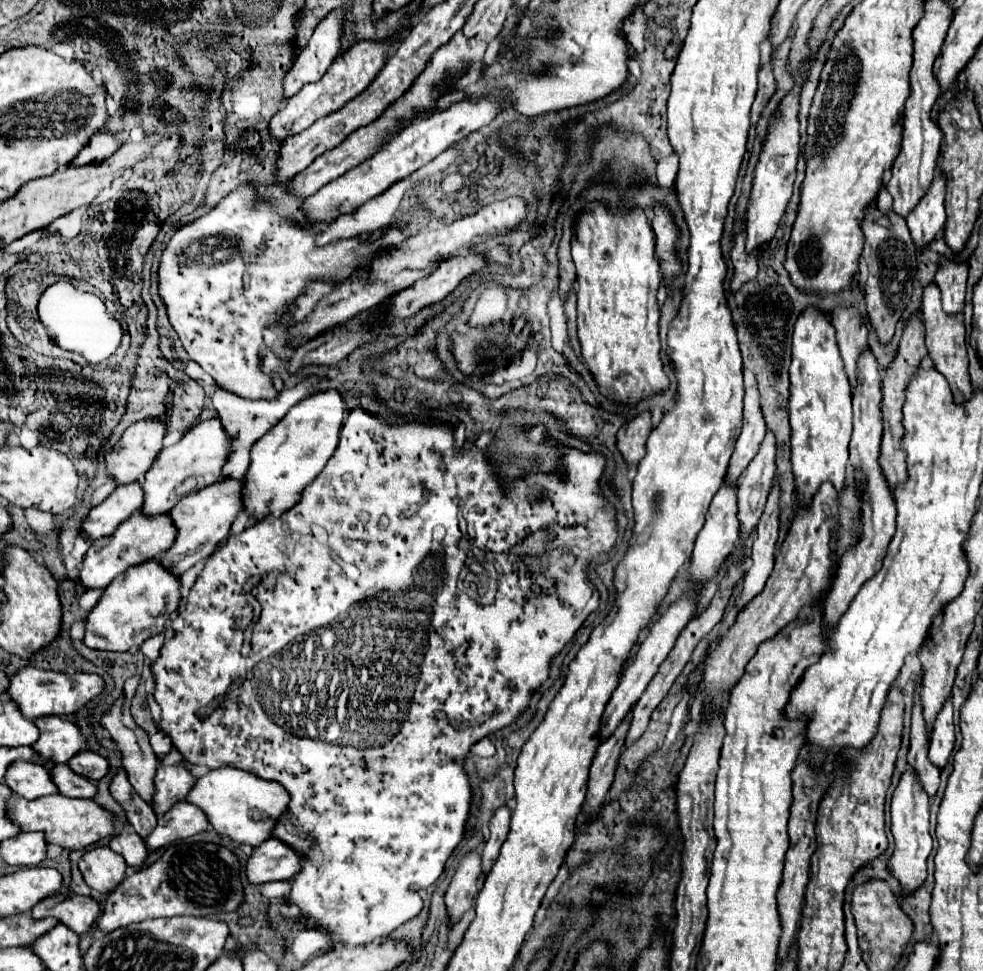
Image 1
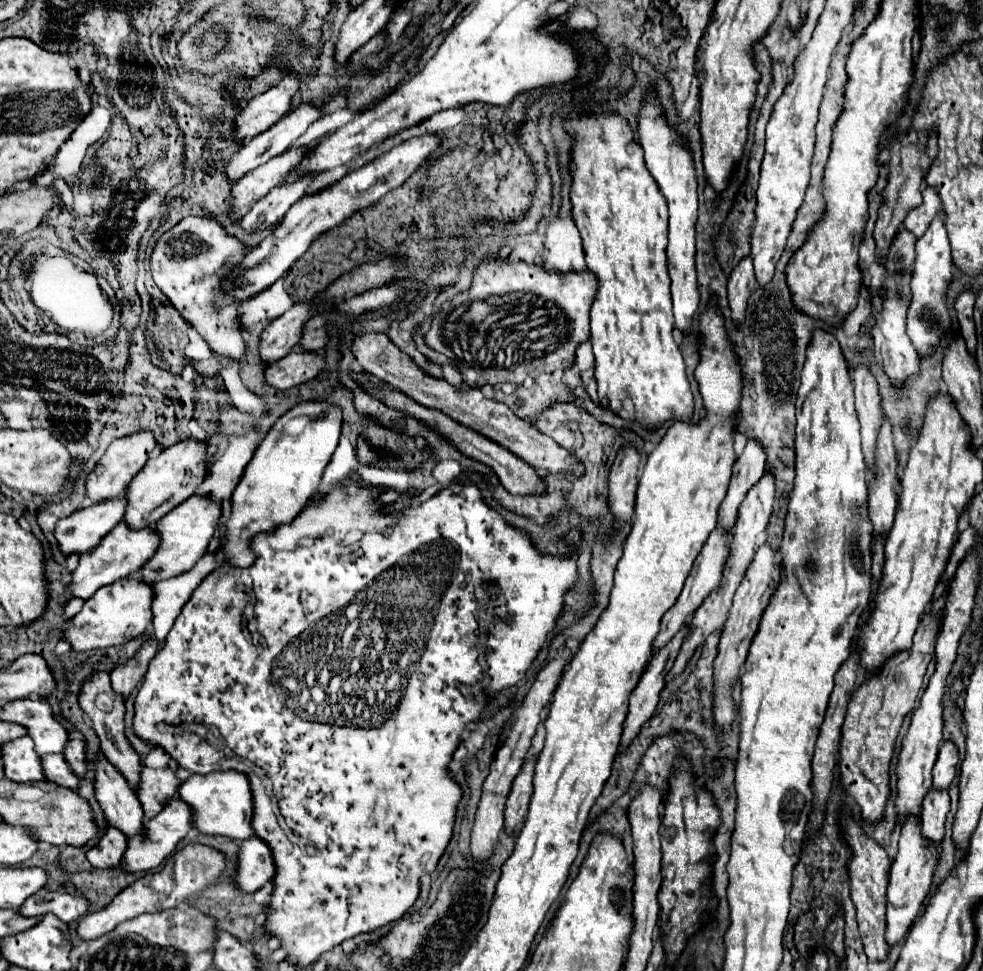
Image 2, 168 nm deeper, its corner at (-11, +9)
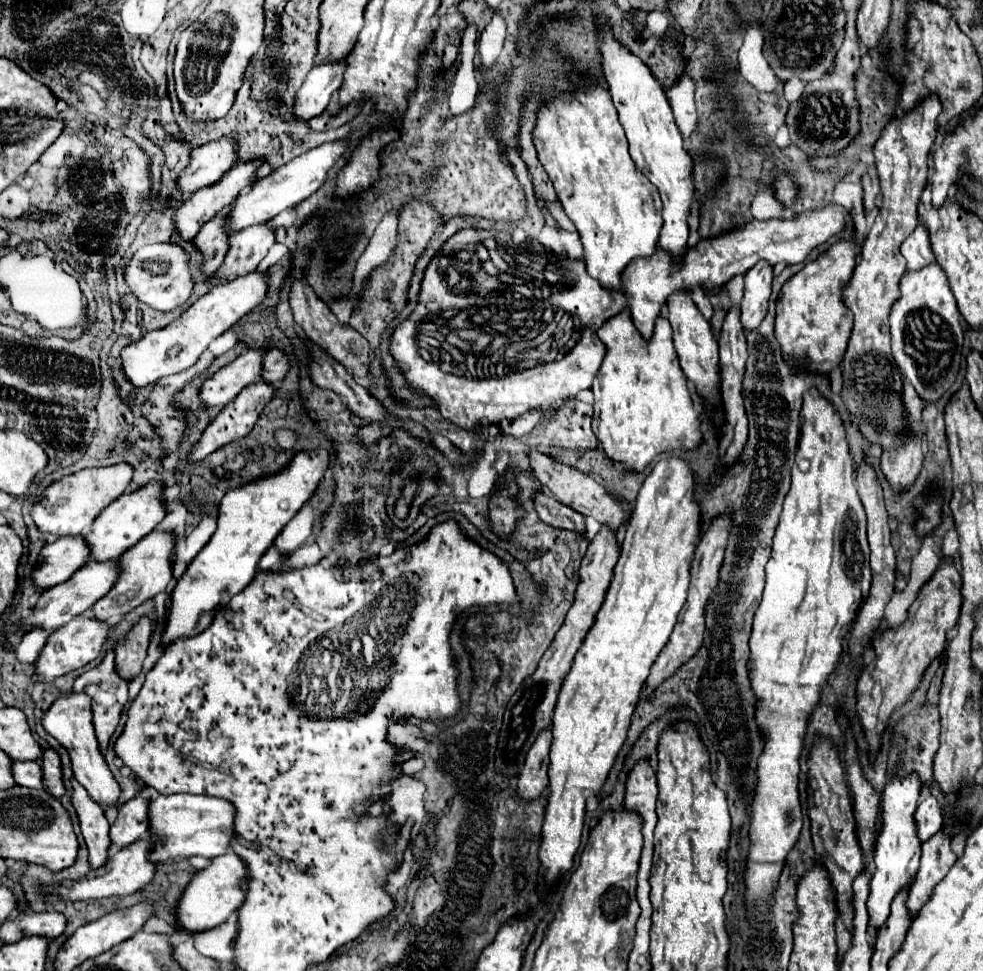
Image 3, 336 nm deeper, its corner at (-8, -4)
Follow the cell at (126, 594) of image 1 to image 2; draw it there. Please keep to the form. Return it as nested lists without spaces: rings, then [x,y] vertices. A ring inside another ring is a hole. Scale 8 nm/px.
[[[125,576],[123,580],[109,584],[107,588],[99,588],[91,600],[87,600],[79,614],[75,614],[69,626],[63,632],[63,638],[71,642],[73,650],[93,650],[93,648],[107,648],[127,644],[129,640],[143,636],[145,630],[153,622],[153,586],[145,580],[131,580]]]

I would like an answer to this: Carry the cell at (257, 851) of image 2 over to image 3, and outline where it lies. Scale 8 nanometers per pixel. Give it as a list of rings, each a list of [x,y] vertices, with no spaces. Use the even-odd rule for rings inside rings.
[[[228,851],[228,853],[212,859],[212,863],[206,865],[204,869],[200,869],[190,879],[186,889],[182,891],[178,905],[176,905],[176,913],[174,913],[178,927],[184,931],[190,931],[190,933],[198,933],[198,931],[208,931],[208,929],[214,929],[214,927],[226,923],[226,919],[244,901],[244,893],[246,893],[244,881],[246,881],[246,867],[244,867],[242,859],[236,857],[236,853]]]

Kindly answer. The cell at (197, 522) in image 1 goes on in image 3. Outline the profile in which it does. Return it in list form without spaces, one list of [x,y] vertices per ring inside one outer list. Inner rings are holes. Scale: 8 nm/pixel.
[[[166,531],[166,533],[150,533],[144,537],[144,541],[136,543],[128,553],[122,553],[118,557],[120,565],[120,577],[116,579],[116,585],[100,599],[96,605],[90,609],[90,615],[96,617],[98,621],[108,621],[114,615],[126,615],[134,607],[142,605],[144,601],[152,599],[154,595],[162,593],[170,581],[172,581],[172,571],[170,571],[170,555],[176,545],[176,535]]]

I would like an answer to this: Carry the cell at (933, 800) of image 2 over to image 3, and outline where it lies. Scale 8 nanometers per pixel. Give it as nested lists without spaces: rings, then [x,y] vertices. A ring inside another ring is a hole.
[[[938,831],[930,841],[922,845],[920,869],[910,887],[910,895],[906,901],[908,911],[914,917],[928,903],[934,887],[946,877],[954,861],[956,861],[956,855],[950,849],[950,837],[944,831]]]

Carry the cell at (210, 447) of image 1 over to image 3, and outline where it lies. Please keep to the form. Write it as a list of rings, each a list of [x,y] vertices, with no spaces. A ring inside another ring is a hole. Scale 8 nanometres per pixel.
[[[154,481],[154,483],[148,483],[144,489],[124,493],[114,503],[110,503],[100,513],[100,517],[96,517],[92,529],[84,535],[84,541],[88,543],[88,549],[90,549],[90,559],[100,563],[114,561],[132,545],[136,545],[140,539],[144,539],[148,533],[152,533],[152,529],[166,517],[166,507],[160,493],[162,493],[162,485]]]

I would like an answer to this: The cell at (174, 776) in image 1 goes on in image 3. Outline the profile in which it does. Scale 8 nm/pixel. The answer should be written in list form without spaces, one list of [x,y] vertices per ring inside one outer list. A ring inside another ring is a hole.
[[[134,797],[118,809],[116,821],[110,825],[112,845],[126,847],[138,839],[148,837],[148,805],[150,801]]]

